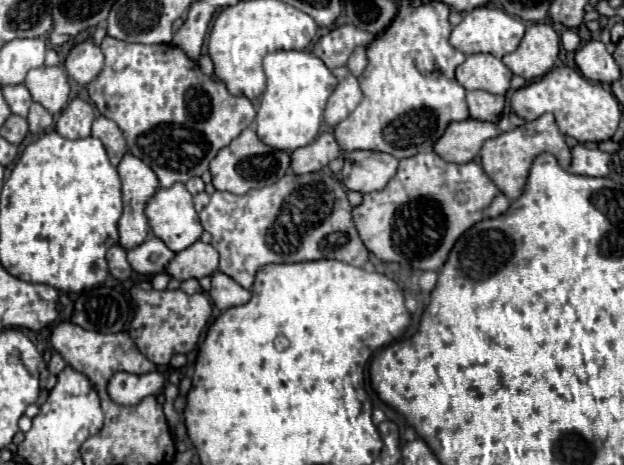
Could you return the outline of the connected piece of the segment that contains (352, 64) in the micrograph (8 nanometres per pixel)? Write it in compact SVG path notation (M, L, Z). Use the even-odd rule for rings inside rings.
M360 46L360 48L356 48L356 50L352 52L352 56L350 56L350 60L348 60L348 68L350 68L350 72L352 72L354 76L360 76L366 66L368 66L366 48Z

